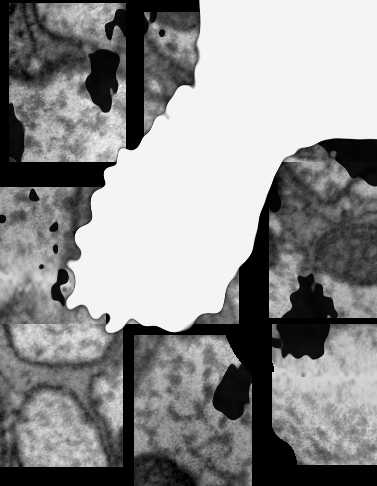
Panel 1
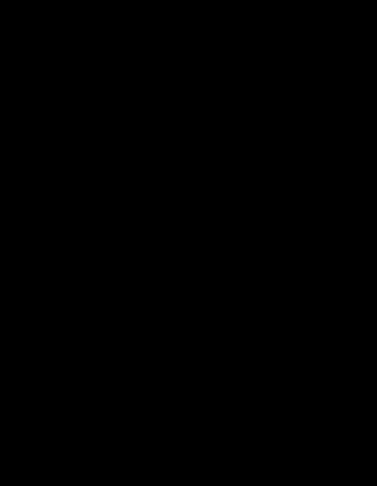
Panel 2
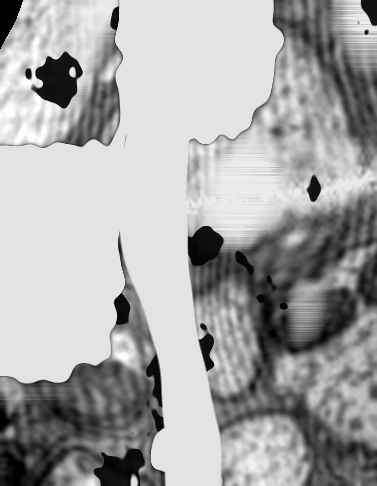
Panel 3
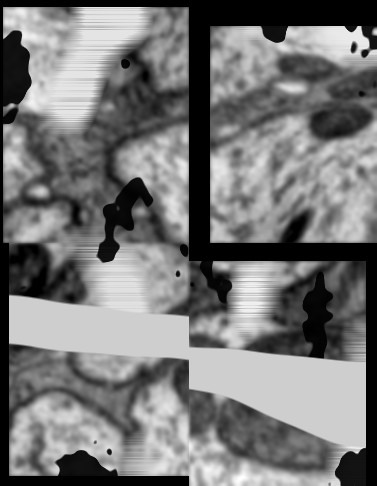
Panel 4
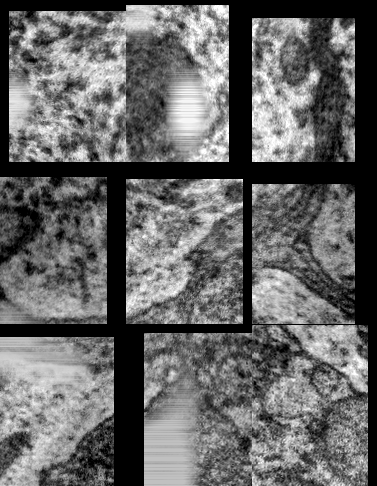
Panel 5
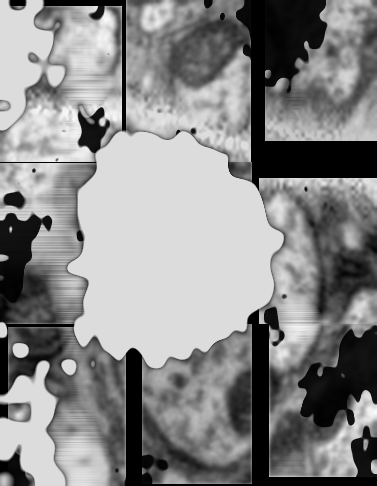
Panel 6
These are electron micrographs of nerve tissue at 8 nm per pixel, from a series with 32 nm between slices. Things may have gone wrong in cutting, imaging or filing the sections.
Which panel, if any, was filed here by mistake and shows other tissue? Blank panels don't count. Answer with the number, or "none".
5

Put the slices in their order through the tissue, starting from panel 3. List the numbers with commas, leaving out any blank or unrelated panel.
3, 1, 4, 6

